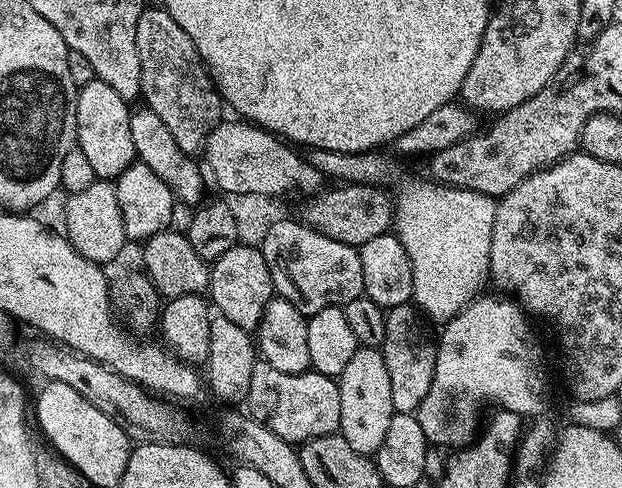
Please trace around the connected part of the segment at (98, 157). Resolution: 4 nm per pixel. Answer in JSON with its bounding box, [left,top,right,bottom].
[76,78,136,180]

